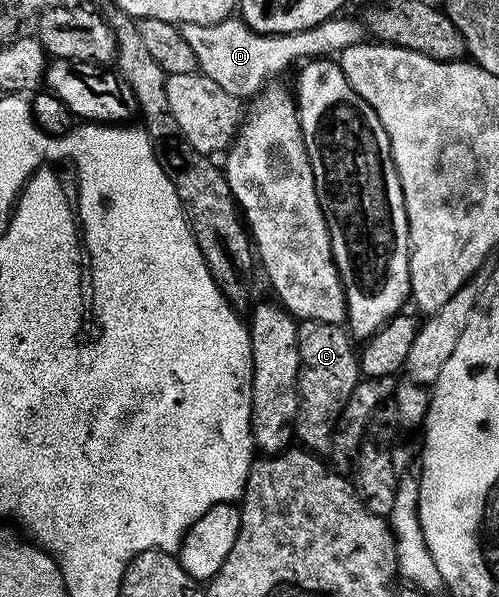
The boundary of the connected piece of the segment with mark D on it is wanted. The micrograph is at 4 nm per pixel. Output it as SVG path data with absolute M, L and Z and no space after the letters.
M238 17L200 27L184 23L179 27L179 32L181 37L185 37L186 44L193 49L193 57L197 57L201 74L209 77L209 81L217 81L217 85L221 85L225 93L240 101L247 101L279 77L286 67L294 68L303 60L335 57L339 52L349 49L349 45L364 42L364 24L360 20L358 23L355 19L343 18L326 19L321 25L313 25L292 35L262 35L249 30Z

